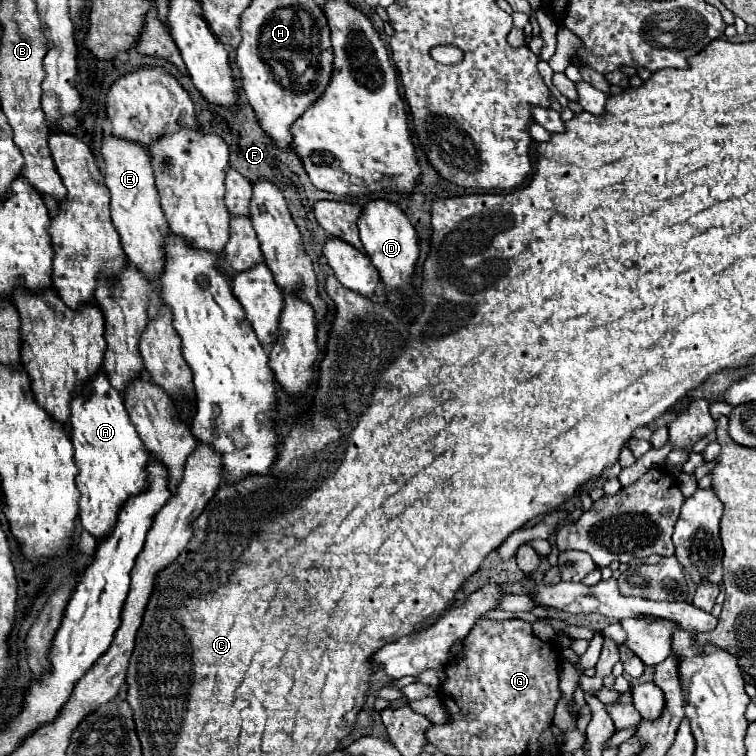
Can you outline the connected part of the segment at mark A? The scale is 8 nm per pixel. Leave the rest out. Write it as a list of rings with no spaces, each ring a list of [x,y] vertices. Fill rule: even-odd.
[[[99,373],[91,379],[91,387],[83,395],[71,401],[71,443],[75,449],[75,465],[79,467],[77,487],[81,491],[79,519],[85,531],[97,541],[109,535],[109,527],[117,521],[117,511],[129,495],[145,491],[145,463],[149,463],[149,451],[139,439],[123,397],[113,391],[109,379]]]

